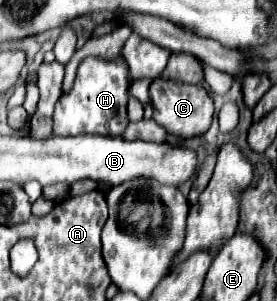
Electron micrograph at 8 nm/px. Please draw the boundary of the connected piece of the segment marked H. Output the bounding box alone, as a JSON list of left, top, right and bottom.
[52,56,128,136]

